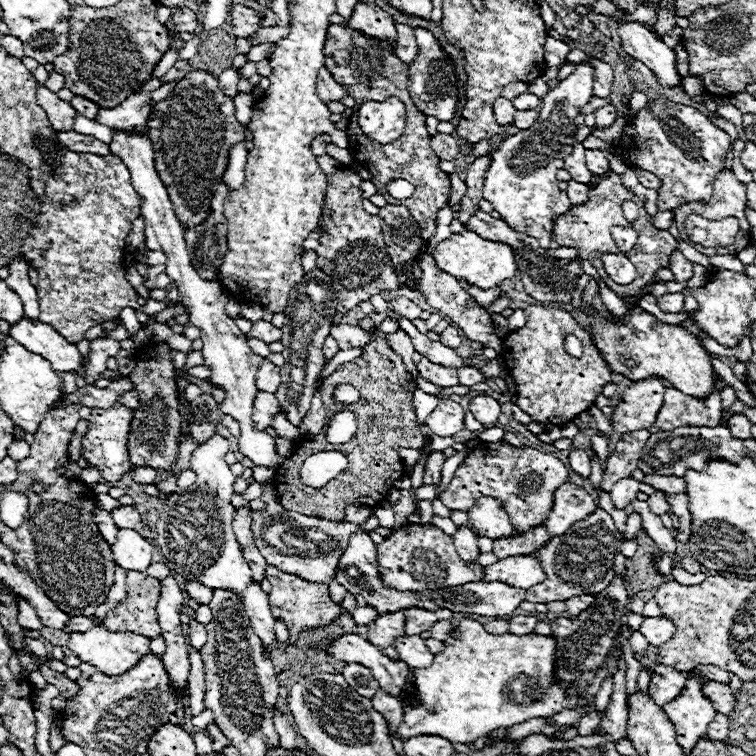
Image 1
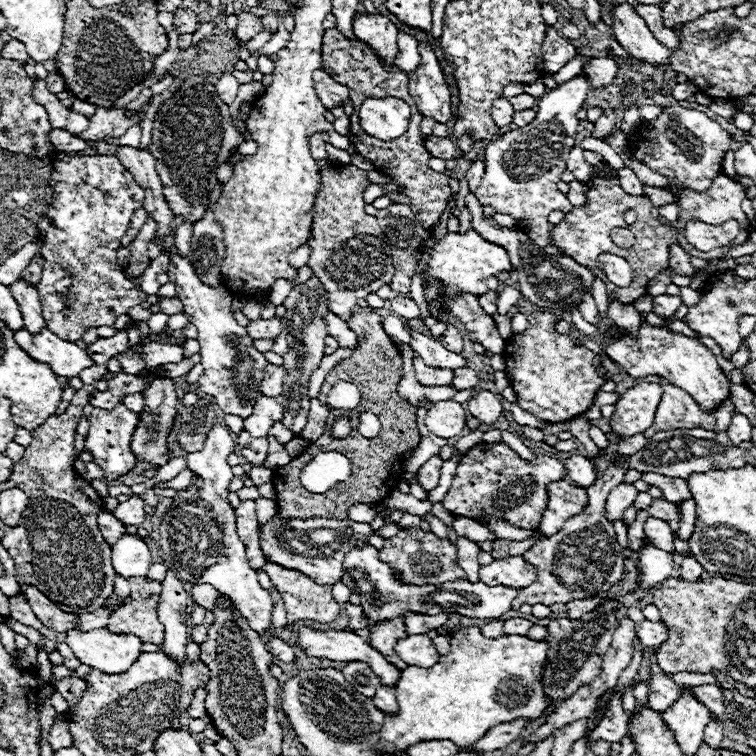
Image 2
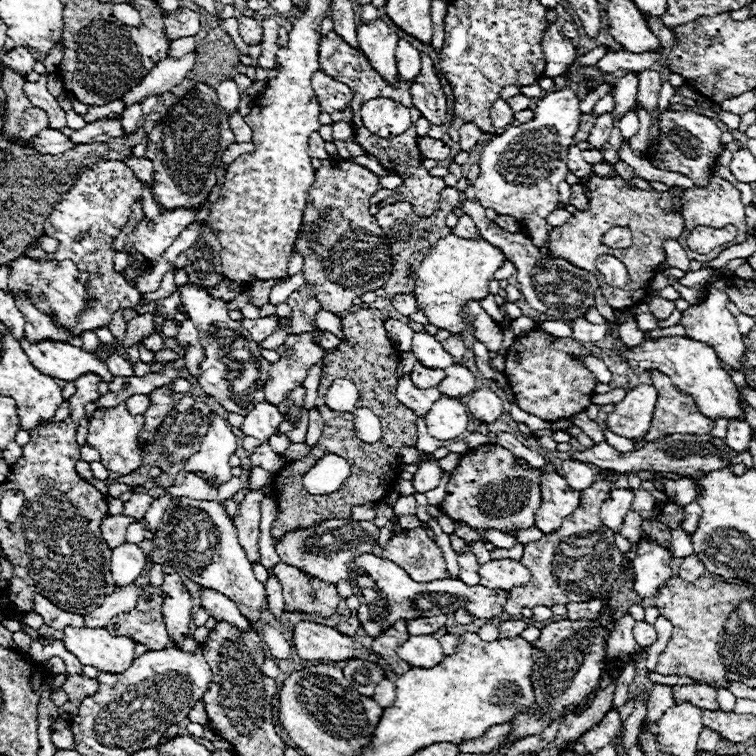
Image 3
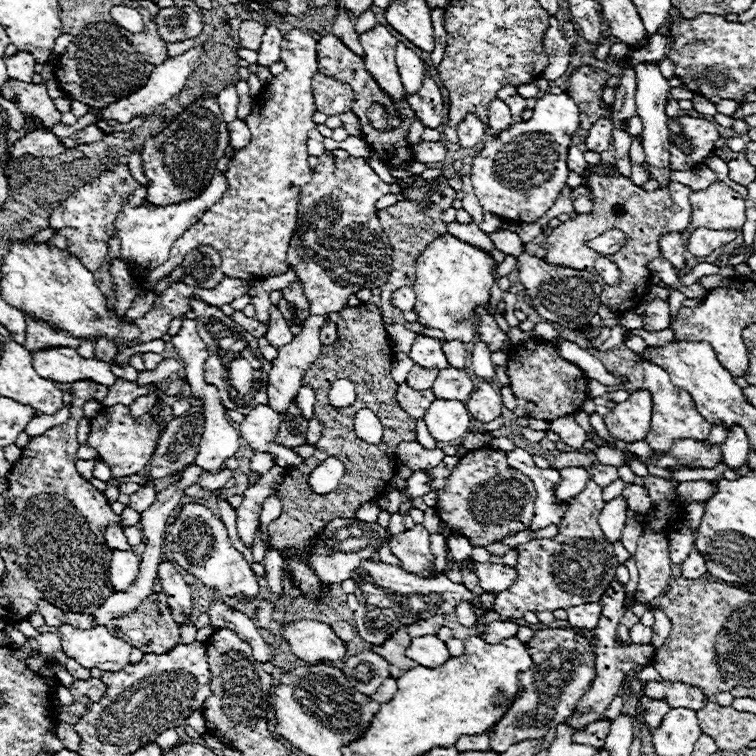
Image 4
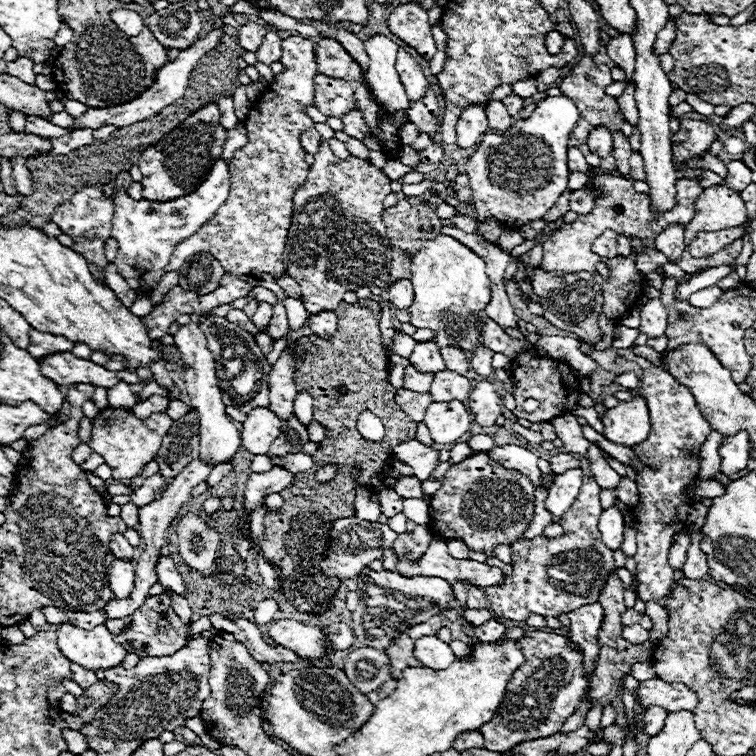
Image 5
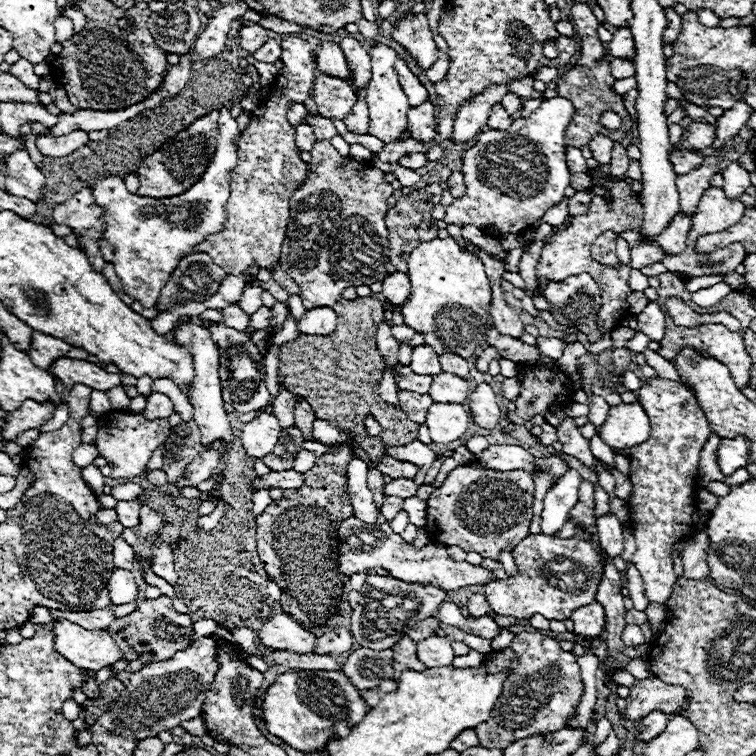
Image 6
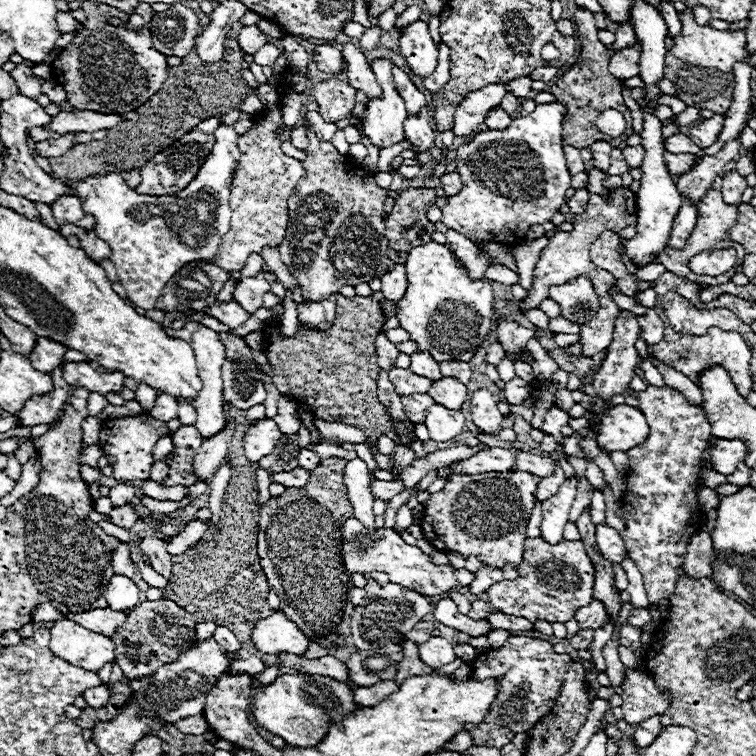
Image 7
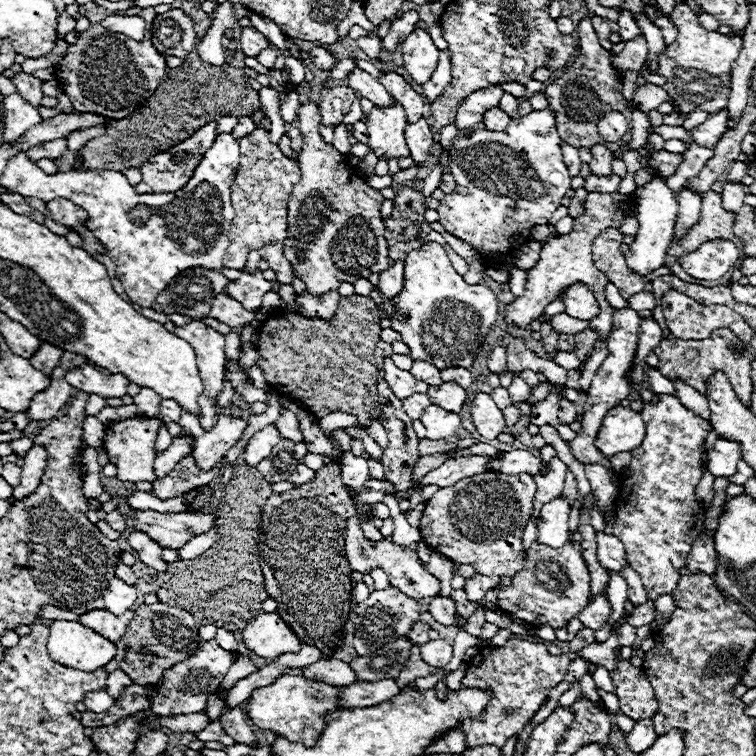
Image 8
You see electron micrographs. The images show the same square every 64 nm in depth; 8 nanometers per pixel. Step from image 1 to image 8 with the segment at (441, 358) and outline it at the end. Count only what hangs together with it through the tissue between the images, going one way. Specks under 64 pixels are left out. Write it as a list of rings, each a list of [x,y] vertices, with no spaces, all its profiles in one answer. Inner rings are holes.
[[[414,360],[410,372],[412,372],[416,378],[422,378],[424,382],[428,382],[430,386],[438,386],[438,382],[442,382],[442,380],[440,380],[440,370],[438,370],[434,364],[426,362],[426,360]]]

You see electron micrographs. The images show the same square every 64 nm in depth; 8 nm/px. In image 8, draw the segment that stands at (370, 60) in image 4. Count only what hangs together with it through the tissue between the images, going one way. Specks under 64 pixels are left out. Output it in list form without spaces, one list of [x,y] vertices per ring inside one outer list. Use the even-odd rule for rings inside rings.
[[[394,102],[388,108],[378,108],[374,106],[368,112],[368,146],[372,148],[372,152],[376,152],[378,156],[410,156],[408,146],[406,146],[406,138],[404,138],[404,126],[406,126],[406,114],[404,108]]]

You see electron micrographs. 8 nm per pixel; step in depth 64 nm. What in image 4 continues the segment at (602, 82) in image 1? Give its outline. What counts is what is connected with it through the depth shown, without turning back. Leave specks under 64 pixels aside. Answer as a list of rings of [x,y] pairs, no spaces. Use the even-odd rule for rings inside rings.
[[[660,34],[652,36],[650,44],[644,50],[630,52],[630,56],[628,56],[630,66],[636,68],[638,64],[644,64],[644,62],[660,62],[662,58],[666,58],[666,44],[668,44],[668,38],[664,38]]]

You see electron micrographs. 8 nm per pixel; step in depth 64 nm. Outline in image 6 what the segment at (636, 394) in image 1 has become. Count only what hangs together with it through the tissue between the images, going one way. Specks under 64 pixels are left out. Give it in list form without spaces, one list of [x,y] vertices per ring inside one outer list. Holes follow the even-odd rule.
[[[638,400],[632,404],[622,402],[622,404],[610,408],[608,418],[602,424],[598,436],[610,448],[628,450],[628,448],[648,440],[650,420],[648,420],[648,416],[646,416],[646,412]]]

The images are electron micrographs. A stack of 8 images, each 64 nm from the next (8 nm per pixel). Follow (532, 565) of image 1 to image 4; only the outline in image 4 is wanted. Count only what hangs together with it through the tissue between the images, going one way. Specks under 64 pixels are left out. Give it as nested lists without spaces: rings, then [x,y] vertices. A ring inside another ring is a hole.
[[[474,564],[476,568],[476,576],[480,580],[480,586],[484,590],[494,590],[494,592],[502,592],[506,588],[510,588],[514,584],[514,580],[518,578],[516,568],[512,566],[504,566],[504,564]]]

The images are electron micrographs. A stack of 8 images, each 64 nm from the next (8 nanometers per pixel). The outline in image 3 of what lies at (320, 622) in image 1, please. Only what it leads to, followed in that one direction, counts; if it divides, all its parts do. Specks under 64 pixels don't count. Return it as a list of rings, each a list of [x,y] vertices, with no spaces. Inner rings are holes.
[[[276,564],[268,570],[282,586],[288,612],[306,612],[330,618],[338,610],[336,586],[320,582],[294,566]]]

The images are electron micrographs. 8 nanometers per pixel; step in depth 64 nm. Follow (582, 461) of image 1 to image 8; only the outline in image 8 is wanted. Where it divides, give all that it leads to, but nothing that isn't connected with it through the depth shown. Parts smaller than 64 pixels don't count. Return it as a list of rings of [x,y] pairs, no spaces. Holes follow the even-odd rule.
[[[558,496],[544,504],[540,510],[540,526],[538,526],[538,542],[560,548],[568,542],[568,512],[570,500],[566,496]]]

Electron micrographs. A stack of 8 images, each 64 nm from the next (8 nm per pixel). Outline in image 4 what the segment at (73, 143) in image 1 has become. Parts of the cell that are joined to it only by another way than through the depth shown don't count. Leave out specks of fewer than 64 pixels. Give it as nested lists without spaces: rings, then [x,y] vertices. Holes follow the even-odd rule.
[[[36,130],[32,134],[26,134],[24,138],[20,138],[12,150],[10,156],[18,158],[22,154],[34,154],[34,156],[58,156],[66,152],[66,146],[62,146],[62,142],[58,140],[56,134],[52,134],[50,130]]]

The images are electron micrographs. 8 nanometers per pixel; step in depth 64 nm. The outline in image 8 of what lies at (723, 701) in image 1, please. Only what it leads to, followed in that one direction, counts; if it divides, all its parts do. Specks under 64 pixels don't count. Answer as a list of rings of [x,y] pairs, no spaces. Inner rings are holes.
[[[618,660],[618,668],[610,672],[620,698],[620,710],[624,716],[638,720],[648,720],[658,712],[658,700],[654,688],[648,682],[642,668],[632,666],[630,662]]]

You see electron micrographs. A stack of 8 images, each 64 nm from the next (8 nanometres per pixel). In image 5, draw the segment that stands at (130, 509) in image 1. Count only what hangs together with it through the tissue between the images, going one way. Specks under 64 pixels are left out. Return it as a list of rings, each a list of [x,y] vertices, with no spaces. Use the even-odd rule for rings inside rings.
[[[154,474],[154,476],[148,478],[130,498],[132,498],[132,502],[134,502],[138,508],[142,508],[142,506],[146,506],[146,504],[150,504],[150,502],[156,500],[156,494],[160,492],[162,486],[164,486],[164,476]]]

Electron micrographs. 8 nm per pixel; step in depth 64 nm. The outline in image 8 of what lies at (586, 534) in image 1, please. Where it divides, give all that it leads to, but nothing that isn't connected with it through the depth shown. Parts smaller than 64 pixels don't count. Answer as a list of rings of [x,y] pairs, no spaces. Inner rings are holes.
[[[532,542],[526,550],[526,562],[518,574],[514,574],[510,586],[498,590],[496,606],[516,618],[526,620],[532,626],[550,624],[552,628],[566,626],[578,610],[588,606],[590,598],[590,572],[582,558],[580,542],[566,542],[562,548],[550,548]]]

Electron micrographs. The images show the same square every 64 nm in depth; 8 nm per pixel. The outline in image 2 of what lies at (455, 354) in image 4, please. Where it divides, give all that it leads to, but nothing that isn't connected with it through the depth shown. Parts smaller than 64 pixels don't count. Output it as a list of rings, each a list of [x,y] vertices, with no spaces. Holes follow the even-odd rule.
[[[448,326],[446,328],[446,332],[442,334],[442,340],[440,340],[448,350],[454,350],[456,354],[460,354],[462,352],[462,334],[460,334],[460,330],[458,328],[454,328],[454,326]]]

